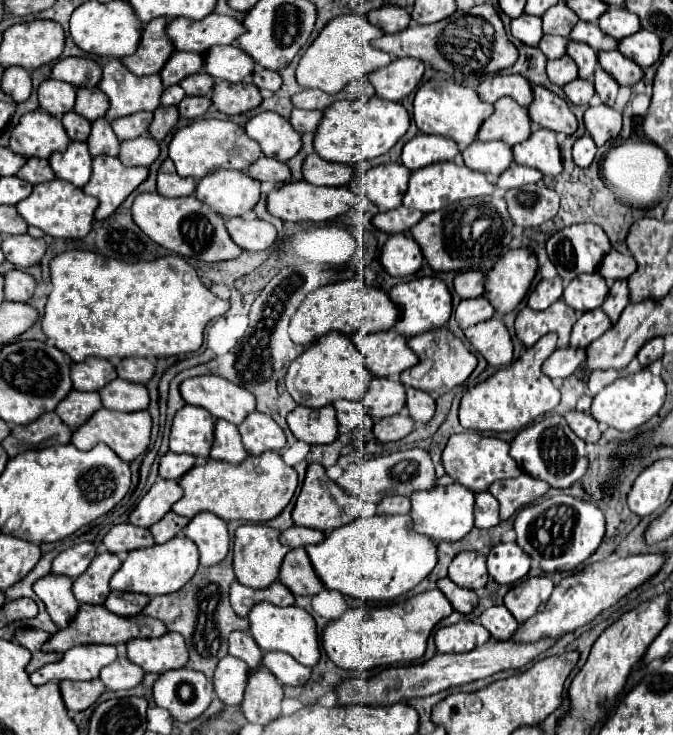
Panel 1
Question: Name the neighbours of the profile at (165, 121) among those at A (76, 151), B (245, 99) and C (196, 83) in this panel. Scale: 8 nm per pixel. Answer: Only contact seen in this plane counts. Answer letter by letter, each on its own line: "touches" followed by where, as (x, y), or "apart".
A: apart
B: apart
C: apart

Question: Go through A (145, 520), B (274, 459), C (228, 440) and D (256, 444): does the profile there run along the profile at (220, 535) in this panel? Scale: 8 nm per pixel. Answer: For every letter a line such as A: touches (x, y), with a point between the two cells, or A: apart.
A: apart
B: touches (210, 512)
C: apart
D: apart

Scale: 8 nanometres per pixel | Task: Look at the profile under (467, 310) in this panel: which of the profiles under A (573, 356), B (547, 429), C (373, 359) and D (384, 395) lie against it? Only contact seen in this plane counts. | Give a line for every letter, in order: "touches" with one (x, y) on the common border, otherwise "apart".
A: apart
B: apart
C: apart
D: apart

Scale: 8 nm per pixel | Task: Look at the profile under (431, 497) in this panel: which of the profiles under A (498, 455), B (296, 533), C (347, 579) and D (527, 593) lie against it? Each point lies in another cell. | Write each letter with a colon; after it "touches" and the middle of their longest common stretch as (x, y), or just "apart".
A: touches (465, 487)
B: apart
C: touches (418, 532)
D: apart

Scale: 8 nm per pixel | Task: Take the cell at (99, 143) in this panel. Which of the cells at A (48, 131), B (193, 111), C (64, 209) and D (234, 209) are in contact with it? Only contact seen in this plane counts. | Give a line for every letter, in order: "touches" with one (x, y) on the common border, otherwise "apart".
A: apart
B: apart
C: apart
D: apart

